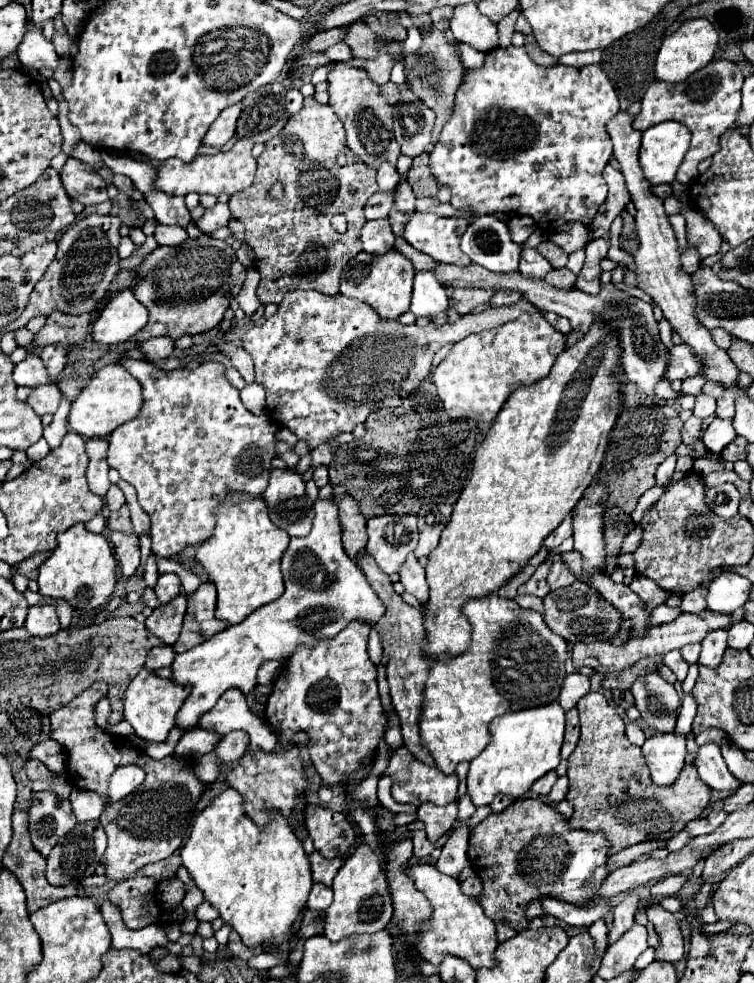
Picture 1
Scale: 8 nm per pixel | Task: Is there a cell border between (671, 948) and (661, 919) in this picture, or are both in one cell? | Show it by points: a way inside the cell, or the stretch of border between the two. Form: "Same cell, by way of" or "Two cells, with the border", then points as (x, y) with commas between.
Same cell, by way of (668, 934)

